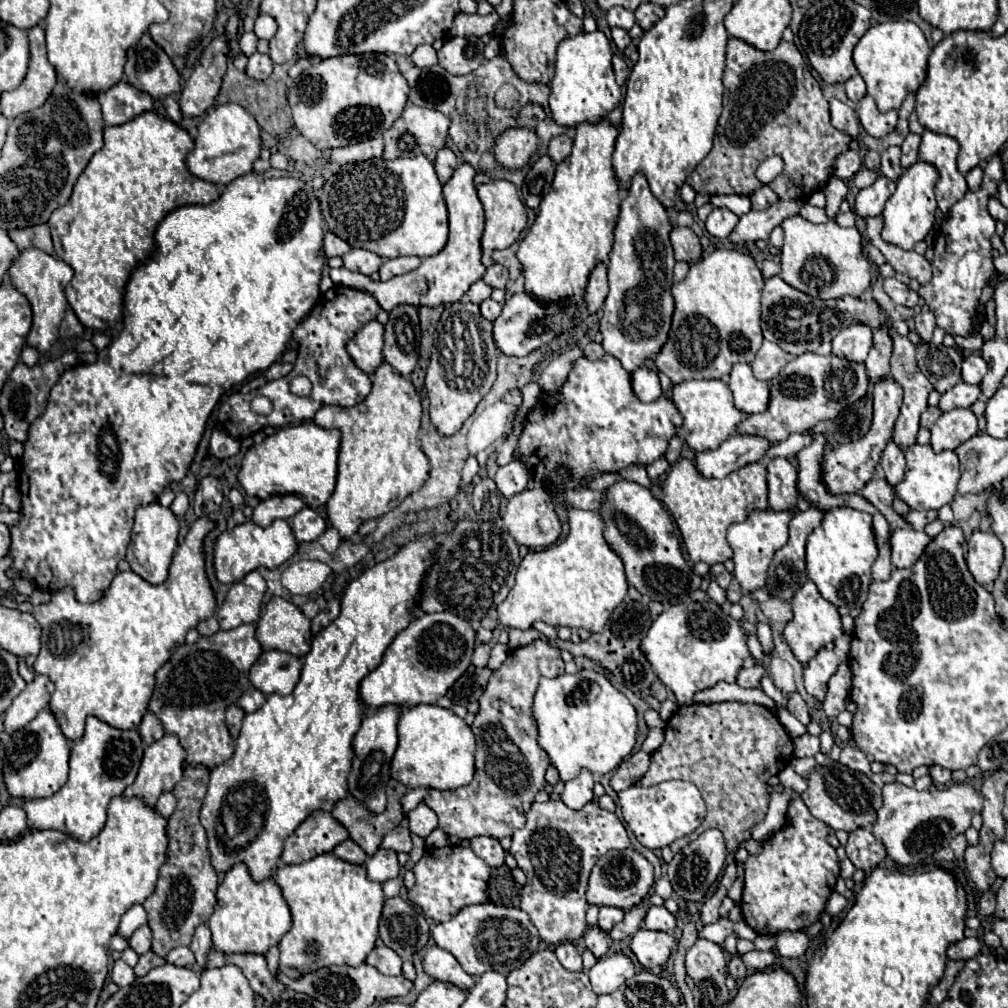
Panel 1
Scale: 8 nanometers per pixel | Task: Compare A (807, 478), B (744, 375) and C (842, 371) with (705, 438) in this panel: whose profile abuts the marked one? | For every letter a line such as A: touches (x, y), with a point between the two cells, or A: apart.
A: apart
B: touches (732, 398)
C: touches (739, 423)

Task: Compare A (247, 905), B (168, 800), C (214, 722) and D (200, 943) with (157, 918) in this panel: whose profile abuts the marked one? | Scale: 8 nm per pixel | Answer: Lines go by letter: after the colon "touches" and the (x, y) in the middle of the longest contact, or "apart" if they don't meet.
A: touches (216, 898)
B: touches (175, 804)
C: touches (198, 764)
D: touches (194, 932)

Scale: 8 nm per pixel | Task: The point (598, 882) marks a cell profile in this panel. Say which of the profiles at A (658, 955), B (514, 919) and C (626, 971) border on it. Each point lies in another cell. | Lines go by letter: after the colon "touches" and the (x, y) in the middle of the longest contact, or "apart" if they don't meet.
A: apart
B: apart
C: apart

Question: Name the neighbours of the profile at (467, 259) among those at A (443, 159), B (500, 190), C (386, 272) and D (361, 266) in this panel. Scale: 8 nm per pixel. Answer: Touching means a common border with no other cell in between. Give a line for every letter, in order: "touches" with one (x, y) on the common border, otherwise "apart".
A: touches (451, 174)
B: touches (484, 216)
C: touches (402, 273)
D: touches (355, 271)

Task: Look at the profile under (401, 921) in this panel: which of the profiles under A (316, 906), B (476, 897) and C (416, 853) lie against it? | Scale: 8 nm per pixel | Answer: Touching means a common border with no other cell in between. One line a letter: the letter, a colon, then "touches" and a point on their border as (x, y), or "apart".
A: touches (379, 920)
B: touches (419, 908)
C: apart

